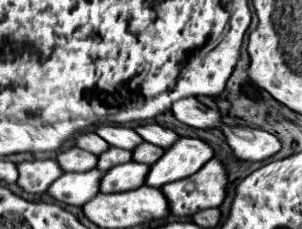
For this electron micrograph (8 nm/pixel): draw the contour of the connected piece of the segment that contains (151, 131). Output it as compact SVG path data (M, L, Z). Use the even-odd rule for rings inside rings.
M158 123L140 125L140 127L136 127L136 133L138 133L144 141L148 141L148 143L152 143L152 145L158 145L158 147L162 147L162 149L168 149L168 147L172 147L172 145L178 141L178 135L176 135L172 129L166 129L166 127L162 127L162 125L158 125Z

